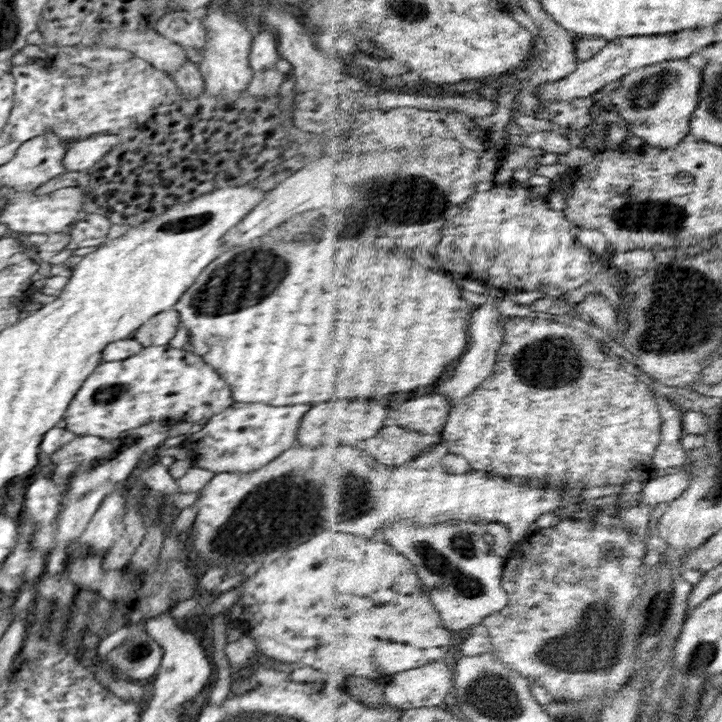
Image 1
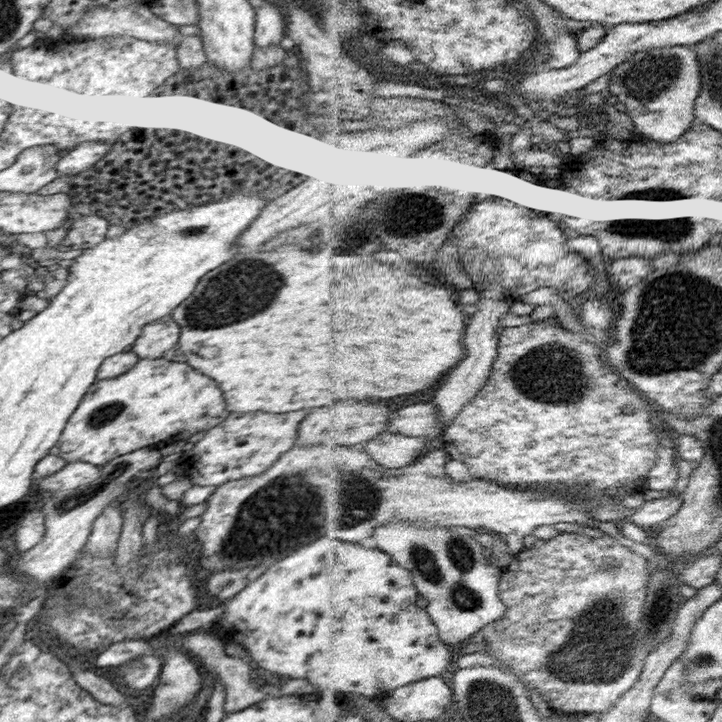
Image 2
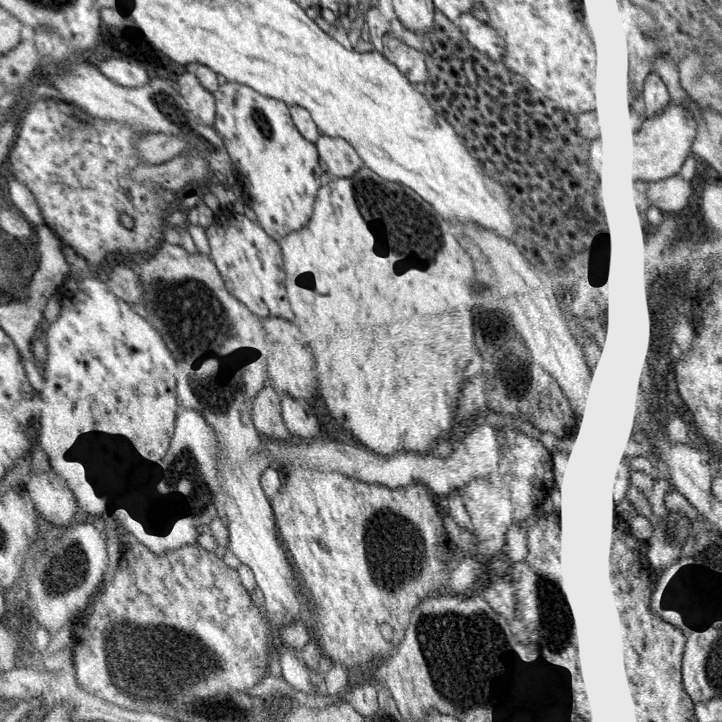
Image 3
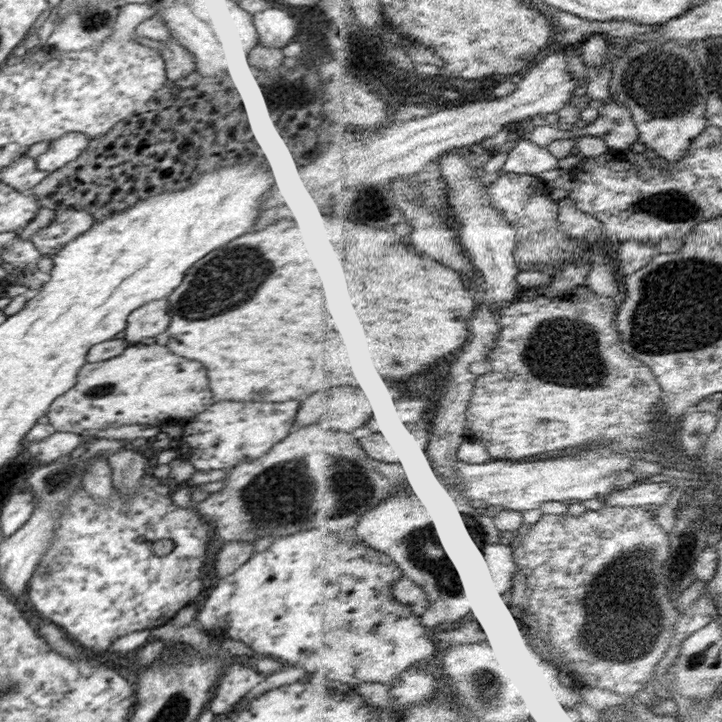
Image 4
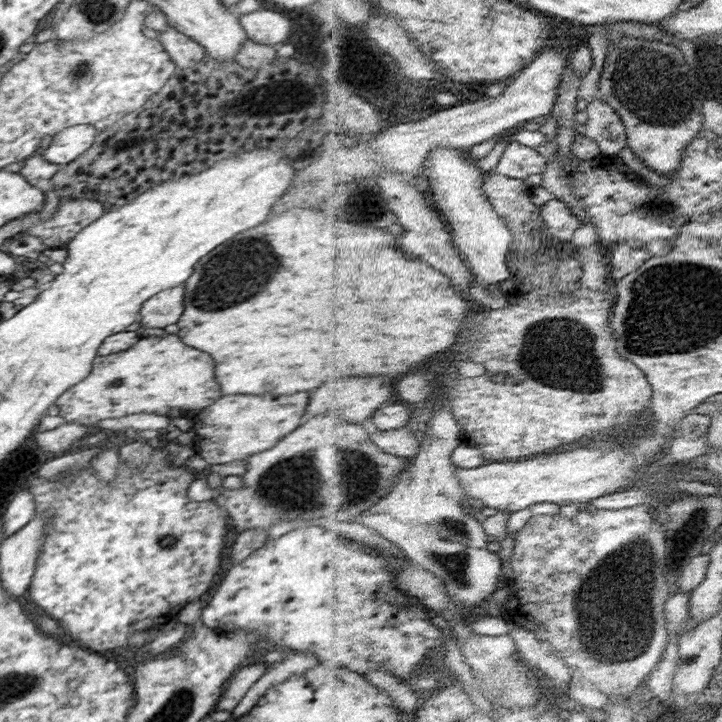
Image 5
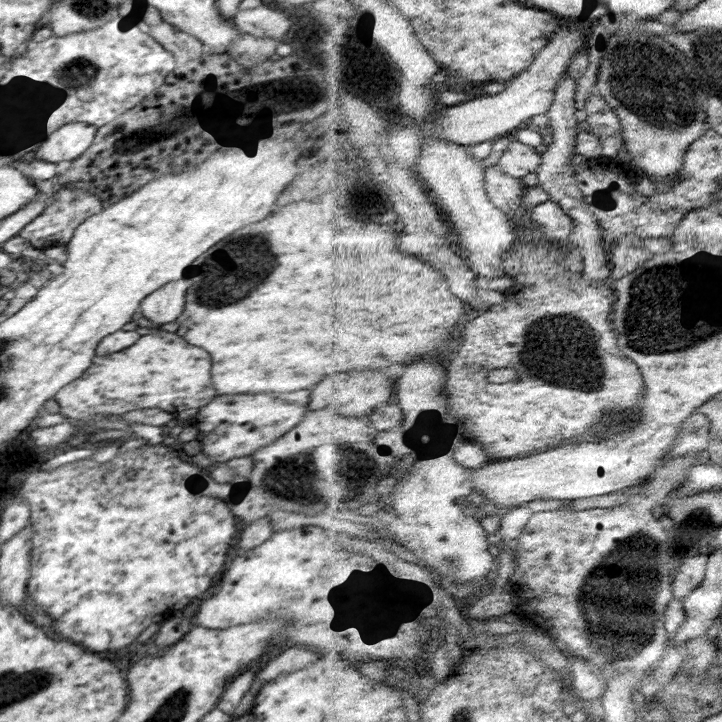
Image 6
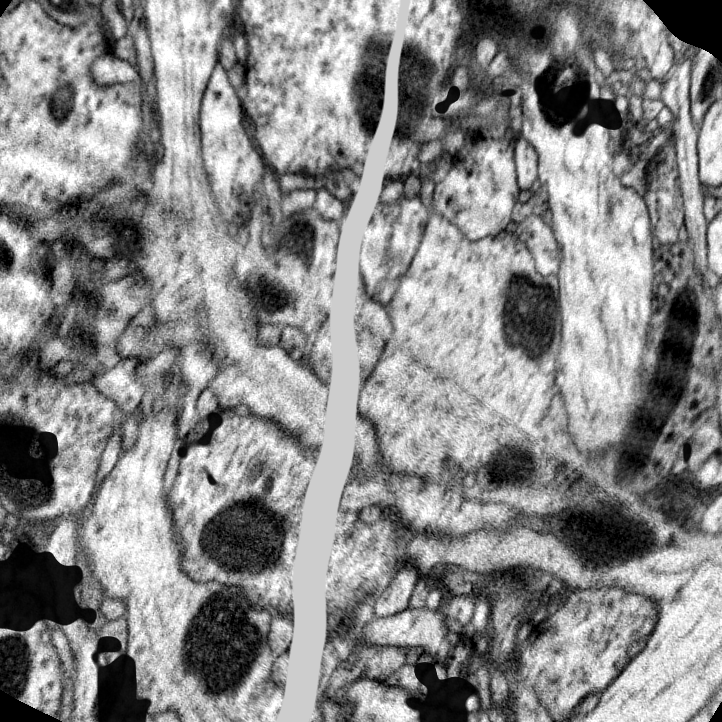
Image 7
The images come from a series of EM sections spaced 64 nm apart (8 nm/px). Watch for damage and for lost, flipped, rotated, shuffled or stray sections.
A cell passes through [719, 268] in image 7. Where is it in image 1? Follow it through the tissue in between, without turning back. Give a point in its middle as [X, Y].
[88, 152]

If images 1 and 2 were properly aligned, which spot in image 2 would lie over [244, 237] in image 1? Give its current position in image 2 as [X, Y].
[241, 252]

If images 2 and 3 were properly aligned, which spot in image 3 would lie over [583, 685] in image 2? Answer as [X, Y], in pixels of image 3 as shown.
[99, 652]

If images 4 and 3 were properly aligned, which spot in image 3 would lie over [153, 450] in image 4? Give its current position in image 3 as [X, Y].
[217, 188]

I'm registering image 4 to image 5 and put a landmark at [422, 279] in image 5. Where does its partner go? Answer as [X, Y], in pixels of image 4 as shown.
[429, 275]

